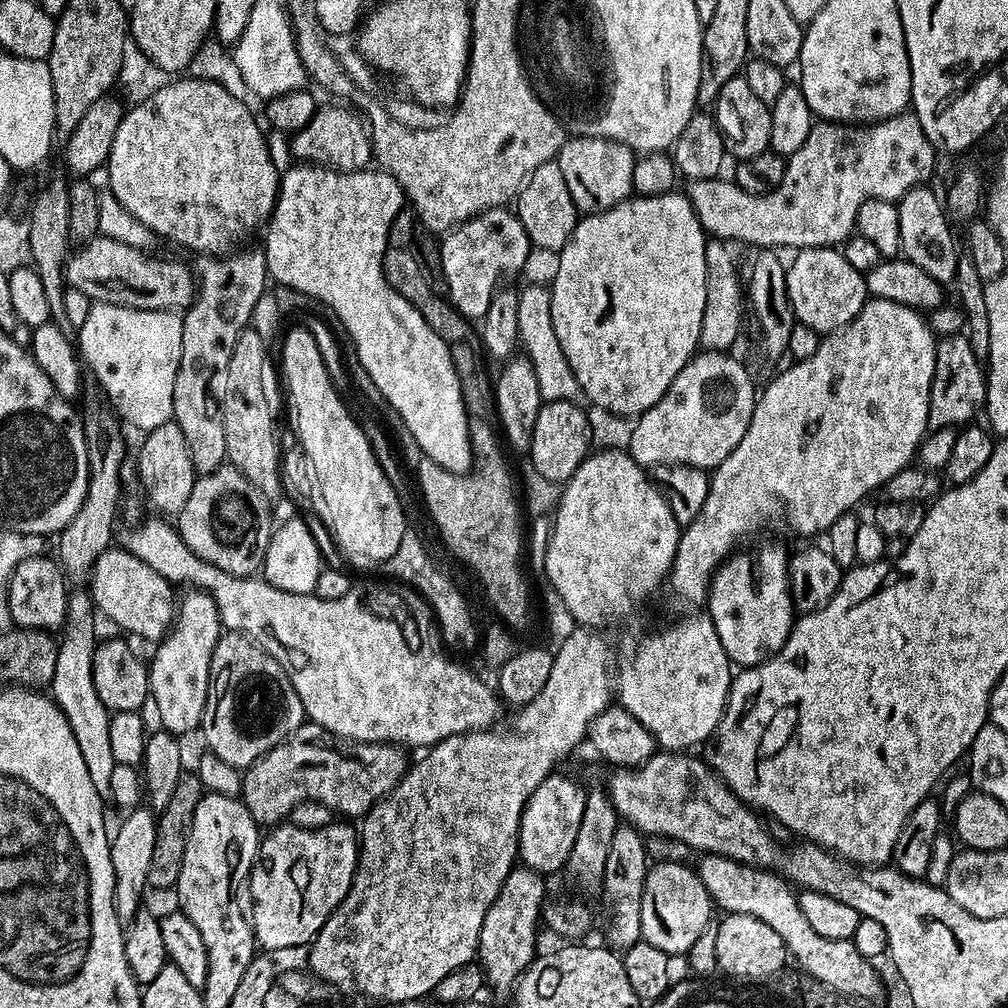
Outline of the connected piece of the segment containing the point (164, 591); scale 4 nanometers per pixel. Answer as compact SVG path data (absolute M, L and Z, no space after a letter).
M113 546L94 562L90 573L90 591L95 611L101 617L113 620L129 637L159 642L168 634L176 615L177 597L172 597L173 585L158 570L150 570L142 558L130 554L123 547Z

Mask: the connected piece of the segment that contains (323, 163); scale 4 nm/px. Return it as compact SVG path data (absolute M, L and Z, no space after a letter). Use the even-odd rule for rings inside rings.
M331 103L325 108L324 105L317 107L310 122L291 133L292 152L297 156L295 159L313 166L334 168L337 172L359 172L367 169L374 160L372 137L361 113L351 107Z

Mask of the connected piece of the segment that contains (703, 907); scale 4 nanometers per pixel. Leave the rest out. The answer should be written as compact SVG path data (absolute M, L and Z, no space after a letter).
M664 860L661 864L653 863L644 879L642 890L642 930L640 939L658 946L667 956L683 956L690 946L698 942L702 930L713 923L714 905L702 878L695 867L687 868L676 860Z

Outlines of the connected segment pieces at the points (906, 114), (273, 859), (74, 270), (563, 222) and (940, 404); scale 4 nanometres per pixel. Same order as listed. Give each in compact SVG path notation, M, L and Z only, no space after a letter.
M905 110L896 116L891 116L885 120L878 120L875 124L845 124L843 122L816 122L813 123L810 130L810 138L806 138L806 142L802 142L802 146L798 146L798 150L787 157L786 174L782 174L782 178L776 185L769 187L762 192L747 192L737 186L735 179L721 178L702 178L701 180L687 181L686 195L689 202L694 206L694 214L698 218L698 222L704 227L705 233L709 237L723 240L725 242L733 242L737 240L740 244L753 244L756 250L781 250L780 248L792 248L791 250L799 250L802 248L831 248L833 246L843 245L849 236L856 232L856 219L858 218L858 210L862 210L862 206L871 200L891 200L898 202L904 197L911 188L917 185L924 186L929 183L928 179L932 176L932 171L936 168L936 159L938 153L935 146L930 142L930 138L926 138L926 130L922 130L922 122L918 122L918 118L911 111Z
M291 822L281 823L279 826L273 827L272 832L263 837L260 841L260 847L256 850L256 860L252 863L252 869L248 875L248 894L250 897L250 907L252 909L252 933L256 936L257 945L265 953L277 954L276 952L284 952L287 948L300 948L311 945L312 941L316 939L318 930L322 930L322 926L326 922L326 918L330 918L330 914L335 908L340 905L342 898L346 898L346 894L350 890L350 882L356 873L356 859L360 857L360 845L358 843L358 832L355 827L352 828L351 823L333 822L327 824L324 828L297 828Z
M95 235L90 240L85 240L80 248L69 255L64 266L65 285L74 290L82 290L88 299L97 304L113 304L126 306L138 310L154 310L155 312L174 312L183 310L192 305L196 297L197 283L193 269L176 260L155 260L155 255L140 251L134 246L126 246L126 242L118 242L109 236Z
M547 160L528 175L514 197L514 211L522 222L522 230L526 230L528 243L533 249L541 248L544 252L556 254L566 246L576 229L578 210L574 206L574 198L570 198L570 190L566 186L566 178L559 162Z
M967 335L945 336L936 345L934 378L927 385L929 429L964 426L984 406L986 395L986 368L981 357L974 354Z

